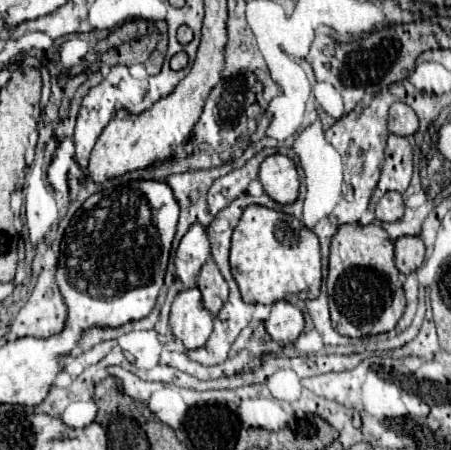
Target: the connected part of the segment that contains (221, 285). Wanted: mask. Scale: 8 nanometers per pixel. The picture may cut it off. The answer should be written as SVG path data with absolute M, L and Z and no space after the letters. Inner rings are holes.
M212 259L202 265L202 271L198 275L198 289L202 293L204 307L212 315L216 315L228 299L228 285Z

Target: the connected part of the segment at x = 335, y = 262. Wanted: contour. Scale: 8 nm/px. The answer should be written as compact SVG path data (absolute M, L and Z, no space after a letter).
M380 225L338 227L330 245L328 295L332 327L340 335L364 337L392 331L406 307L402 283L404 277L394 265L394 245Z

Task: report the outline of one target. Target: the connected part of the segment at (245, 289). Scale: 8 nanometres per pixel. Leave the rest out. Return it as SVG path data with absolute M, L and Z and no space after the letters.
M262 205L244 209L240 223L232 233L230 247L232 275L240 287L244 303L272 305L278 299L298 303L316 299L322 285L322 255L316 233L304 227L296 217Z

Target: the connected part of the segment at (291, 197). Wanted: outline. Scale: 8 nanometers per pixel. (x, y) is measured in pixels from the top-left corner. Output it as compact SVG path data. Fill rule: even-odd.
M270 155L260 165L258 175L264 191L280 205L294 203L300 193L300 177L296 165L286 155Z

